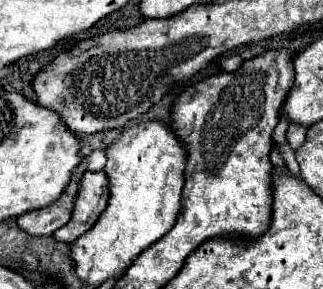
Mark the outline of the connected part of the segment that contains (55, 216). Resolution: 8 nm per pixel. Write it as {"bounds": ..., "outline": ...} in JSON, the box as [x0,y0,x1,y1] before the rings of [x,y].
{"bounds":[18,160,88,236],"outline":[[[82,160],[74,174],[70,184],[66,186],[64,194],[50,206],[40,208],[40,210],[32,210],[26,212],[22,216],[18,216],[18,226],[22,226],[22,230],[26,230],[28,234],[34,236],[44,236],[44,234],[52,234],[58,228],[62,228],[64,224],[68,224],[68,220],[72,218],[72,210],[74,210],[74,200],[78,194],[78,186],[82,176],[88,172],[88,160]]]}

